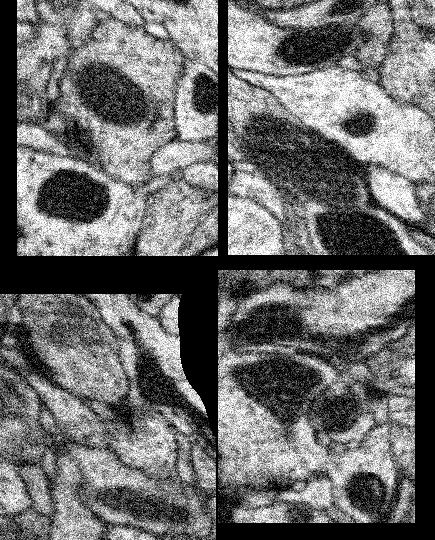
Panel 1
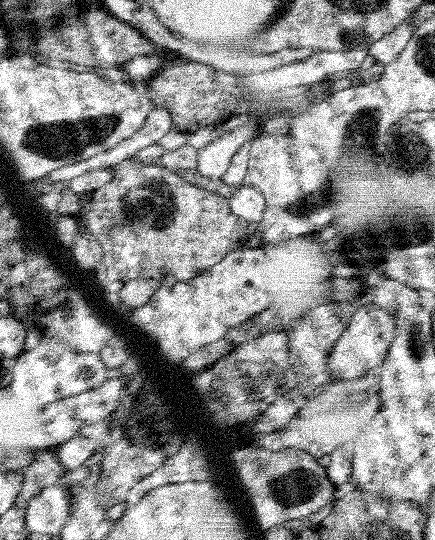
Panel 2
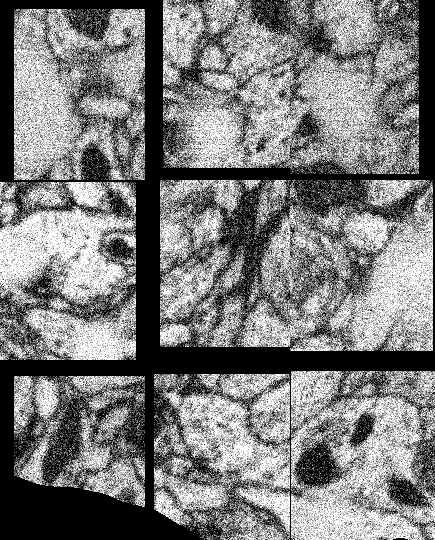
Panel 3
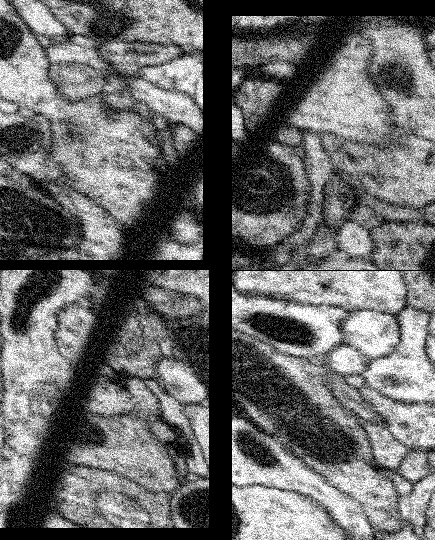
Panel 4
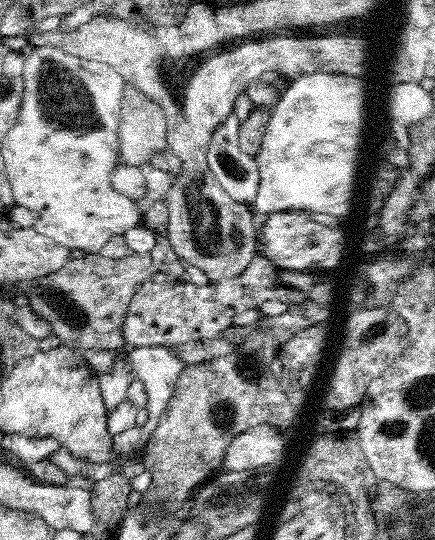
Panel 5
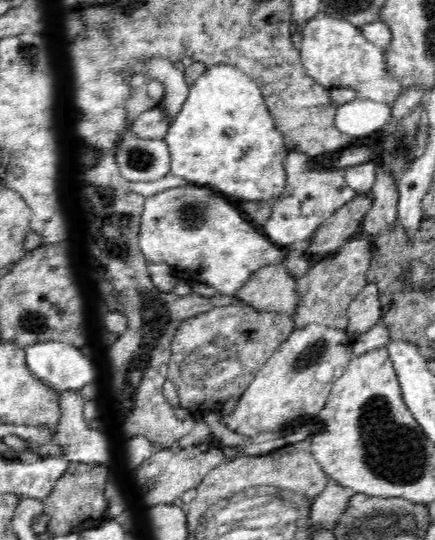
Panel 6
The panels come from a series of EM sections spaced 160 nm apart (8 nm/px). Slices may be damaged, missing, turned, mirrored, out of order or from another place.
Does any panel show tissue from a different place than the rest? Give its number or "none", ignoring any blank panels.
none

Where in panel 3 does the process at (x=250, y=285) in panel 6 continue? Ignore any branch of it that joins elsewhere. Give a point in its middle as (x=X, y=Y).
(x=263, y=340)

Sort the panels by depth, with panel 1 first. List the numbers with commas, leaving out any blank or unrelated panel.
1, 2, 4, 3, 5, 6

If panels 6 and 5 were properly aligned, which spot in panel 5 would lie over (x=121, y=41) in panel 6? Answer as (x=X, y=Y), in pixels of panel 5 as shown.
(x=219, y=46)

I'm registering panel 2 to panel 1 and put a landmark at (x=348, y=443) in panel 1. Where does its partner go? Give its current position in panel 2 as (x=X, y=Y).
(x=417, y=120)

